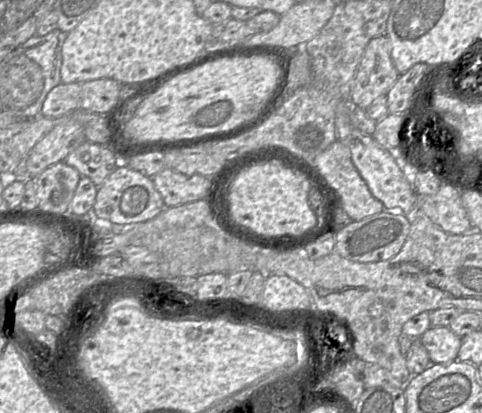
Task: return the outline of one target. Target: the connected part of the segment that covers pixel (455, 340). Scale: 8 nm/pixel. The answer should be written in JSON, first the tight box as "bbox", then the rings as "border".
{"bbox":[420,326,461,364],"border":[[[447,326],[430,327],[420,340],[433,364],[449,363],[457,359],[461,338]]]}

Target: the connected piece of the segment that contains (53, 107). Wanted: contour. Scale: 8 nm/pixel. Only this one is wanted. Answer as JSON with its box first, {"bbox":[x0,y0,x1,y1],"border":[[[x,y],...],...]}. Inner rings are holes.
{"bbox":[41,83,80,118],"border":[[[60,83],[52,88],[44,100],[41,116],[55,118],[80,108],[80,83]]]}

